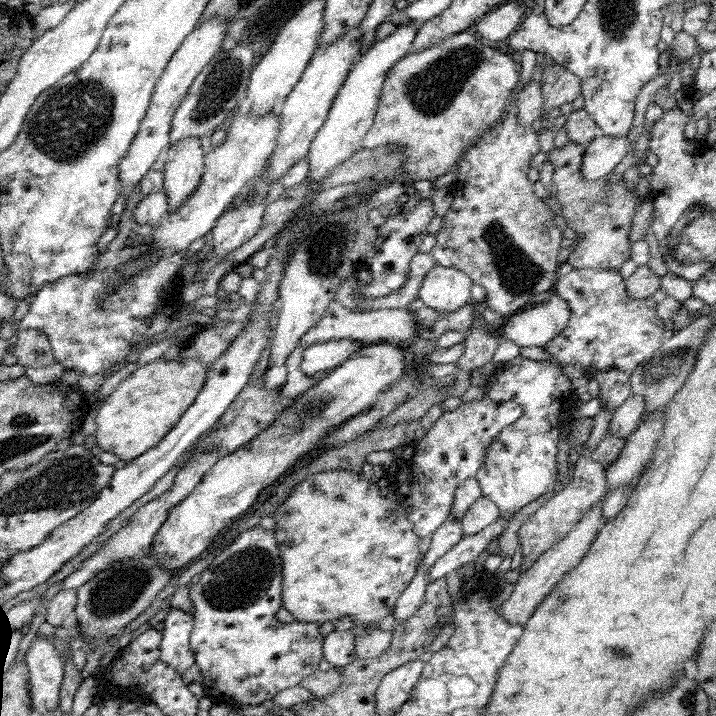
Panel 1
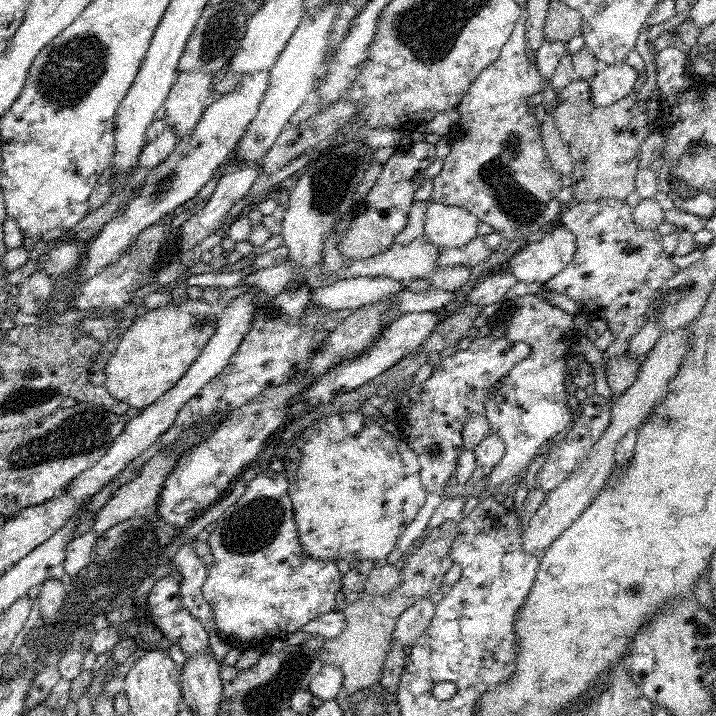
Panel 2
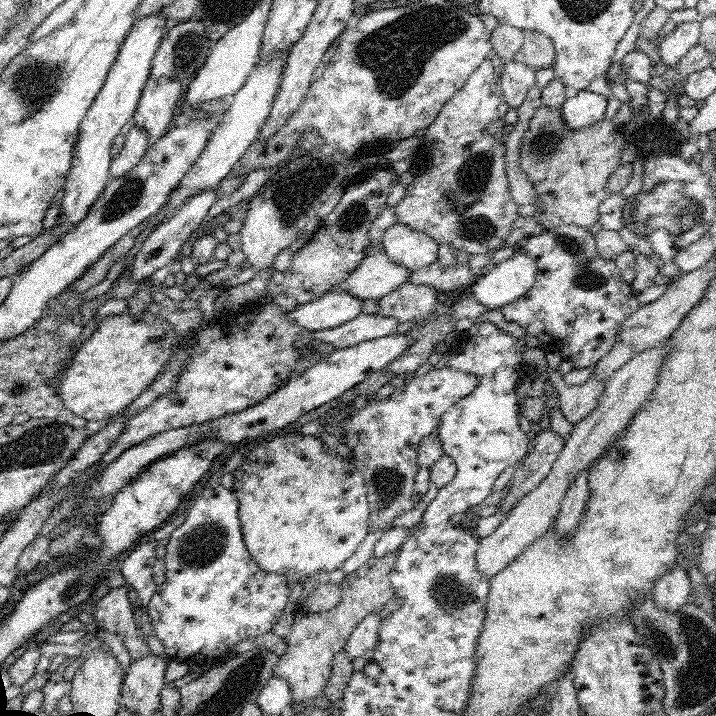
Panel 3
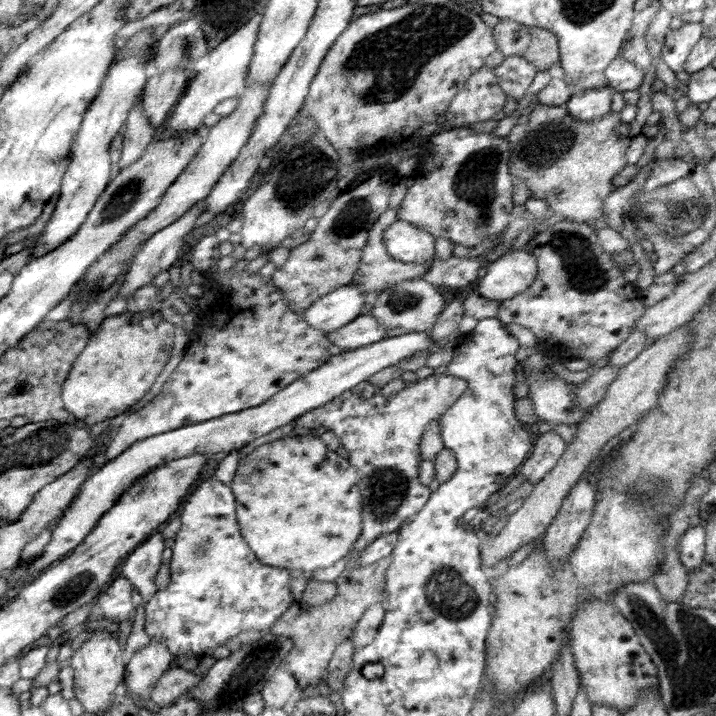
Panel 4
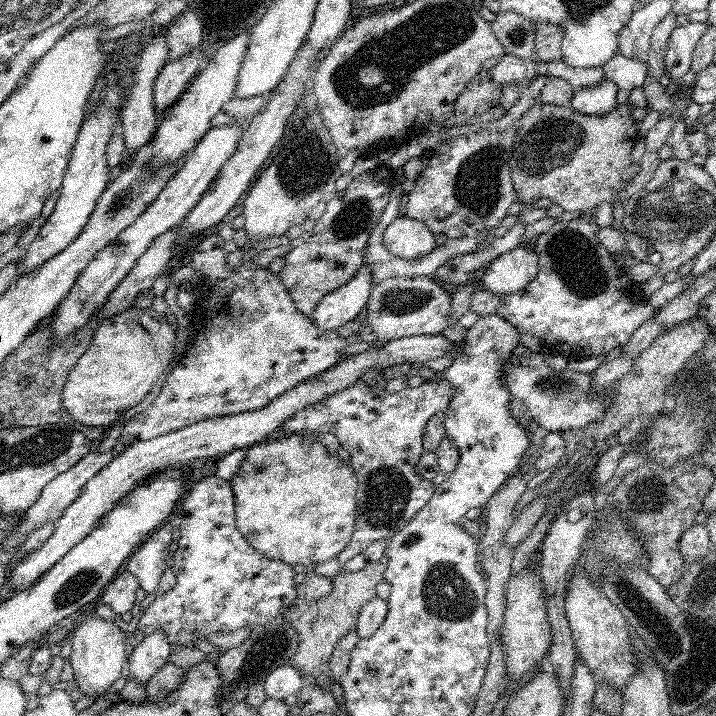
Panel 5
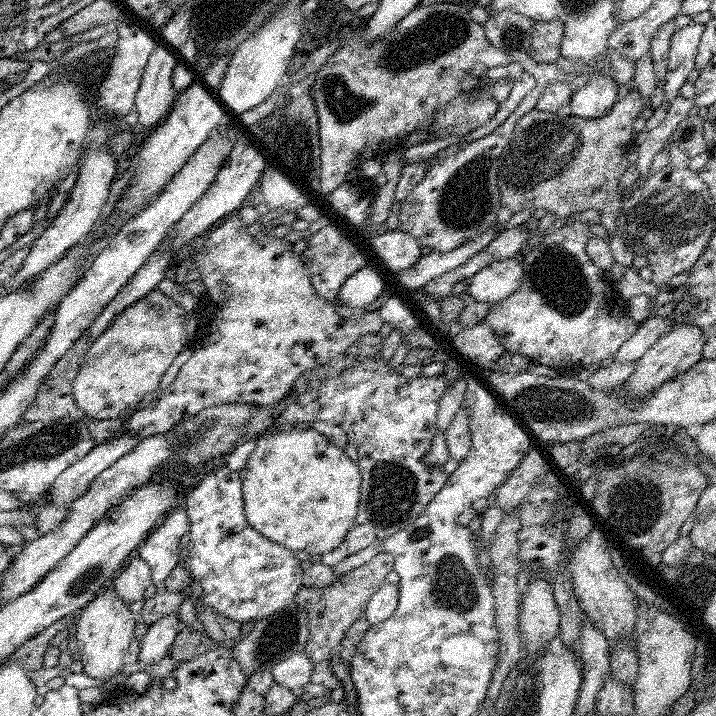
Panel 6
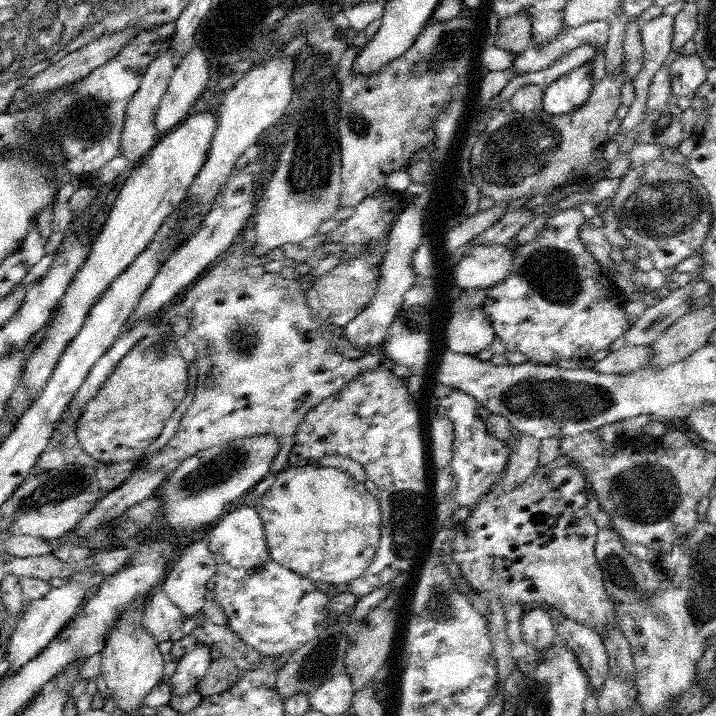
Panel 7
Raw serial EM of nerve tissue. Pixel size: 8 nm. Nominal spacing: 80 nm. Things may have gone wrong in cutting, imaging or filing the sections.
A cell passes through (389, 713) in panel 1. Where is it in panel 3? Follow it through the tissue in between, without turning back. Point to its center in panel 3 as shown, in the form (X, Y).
(366, 636)

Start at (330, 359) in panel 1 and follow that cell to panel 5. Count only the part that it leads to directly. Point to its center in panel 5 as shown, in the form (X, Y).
(335, 310)

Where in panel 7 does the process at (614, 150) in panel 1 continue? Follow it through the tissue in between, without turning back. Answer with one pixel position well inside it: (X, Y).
(570, 92)

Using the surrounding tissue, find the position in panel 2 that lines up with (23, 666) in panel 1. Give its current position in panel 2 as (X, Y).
(37, 617)

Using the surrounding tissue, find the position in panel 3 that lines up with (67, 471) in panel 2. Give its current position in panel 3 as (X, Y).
(18, 482)

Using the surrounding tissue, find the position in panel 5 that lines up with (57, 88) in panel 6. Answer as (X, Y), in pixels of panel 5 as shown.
(44, 100)

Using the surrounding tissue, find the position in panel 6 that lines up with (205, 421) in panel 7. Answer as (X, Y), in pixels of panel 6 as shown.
(198, 378)

